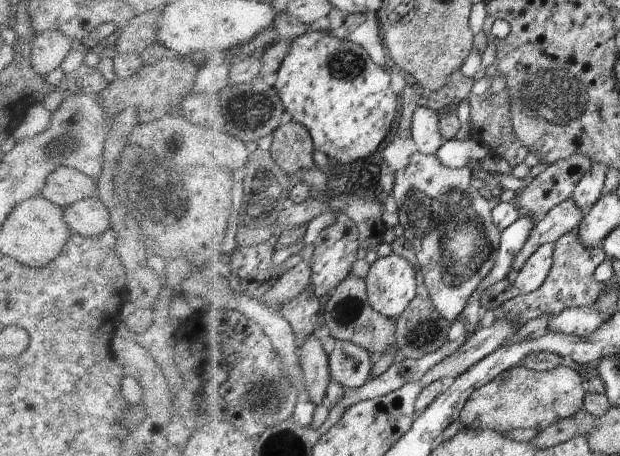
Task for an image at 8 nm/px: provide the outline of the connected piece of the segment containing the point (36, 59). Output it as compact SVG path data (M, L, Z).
M47 30L39 34L32 42L30 62L45 77L57 69L71 49L72 39L59 30Z

